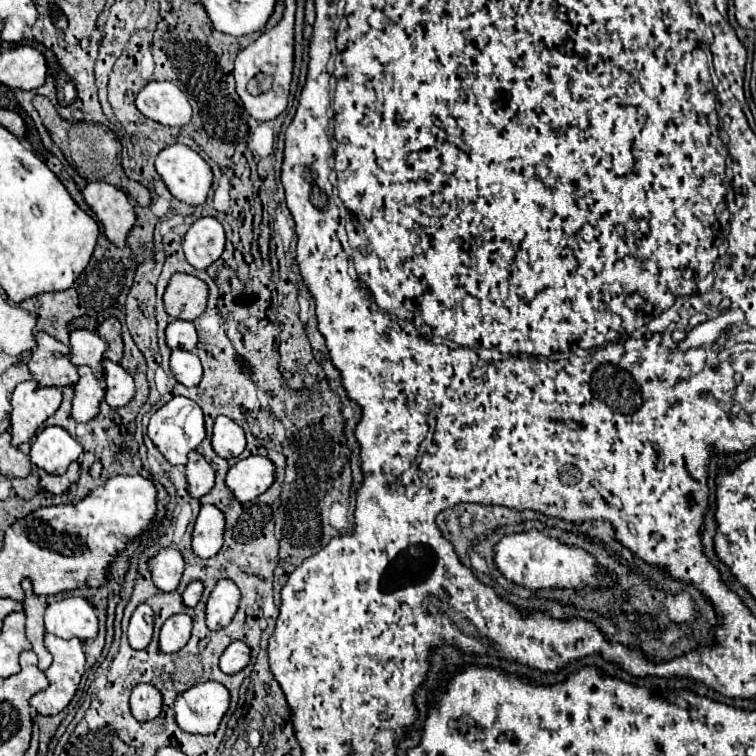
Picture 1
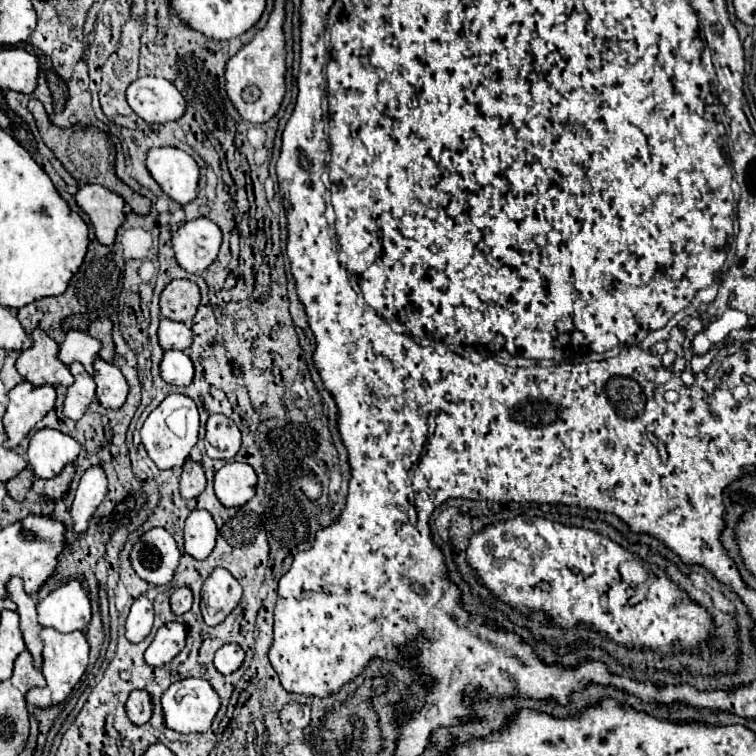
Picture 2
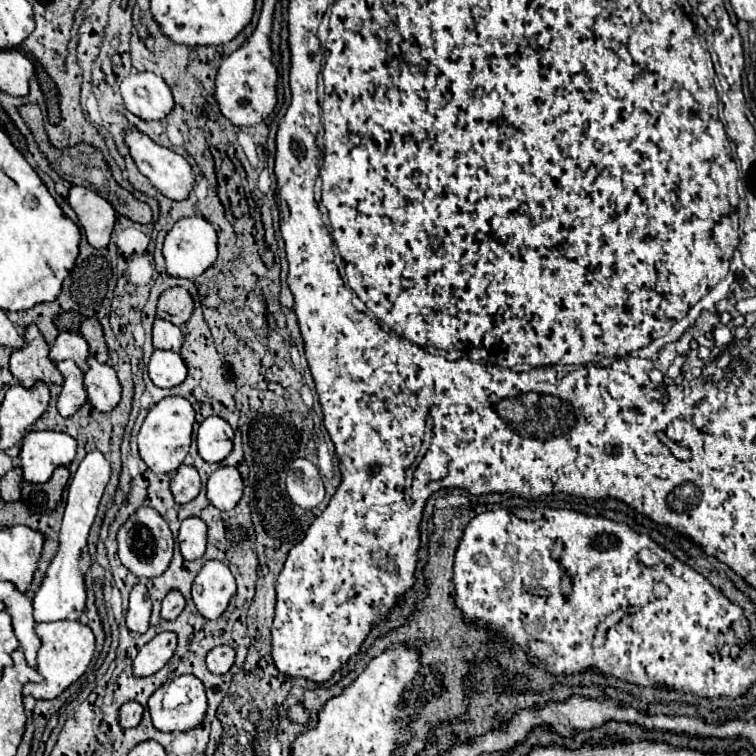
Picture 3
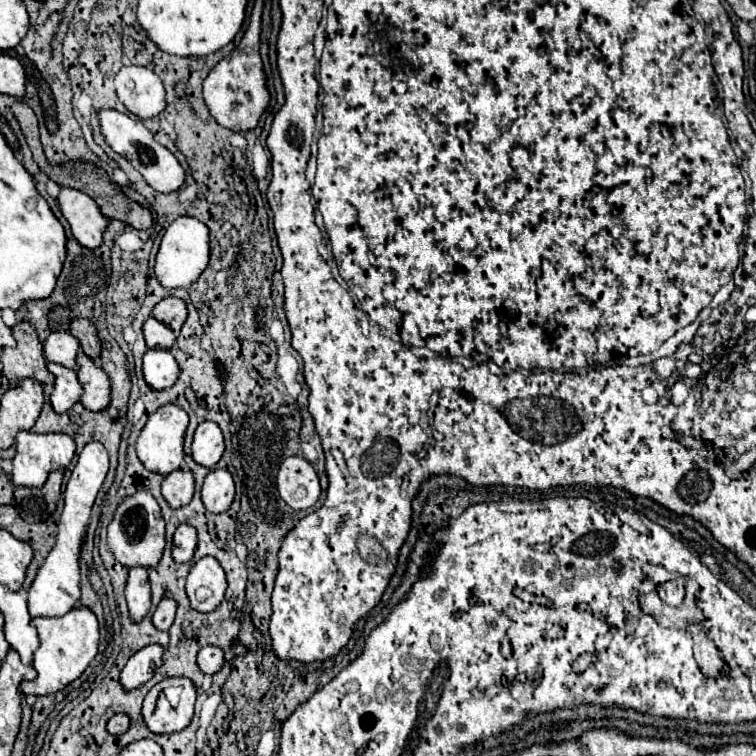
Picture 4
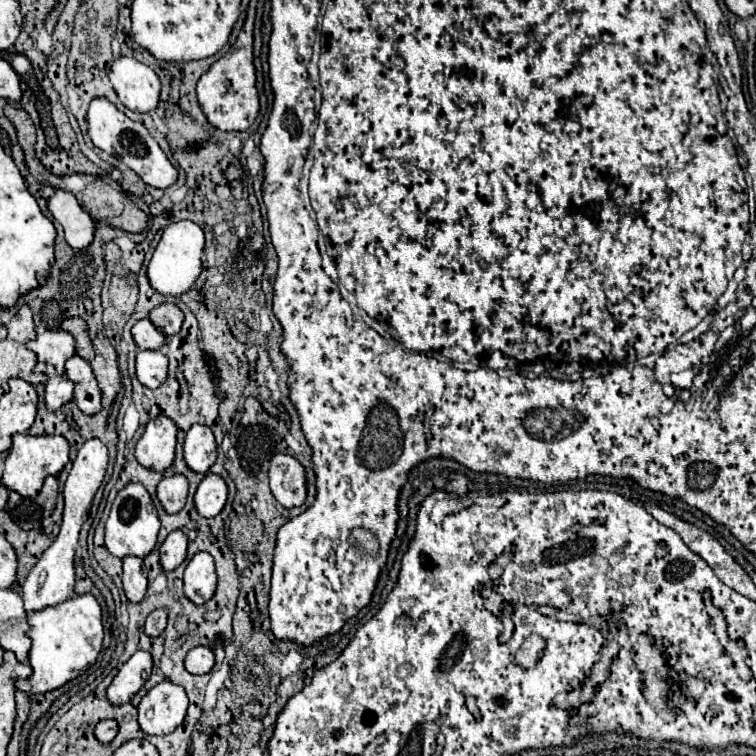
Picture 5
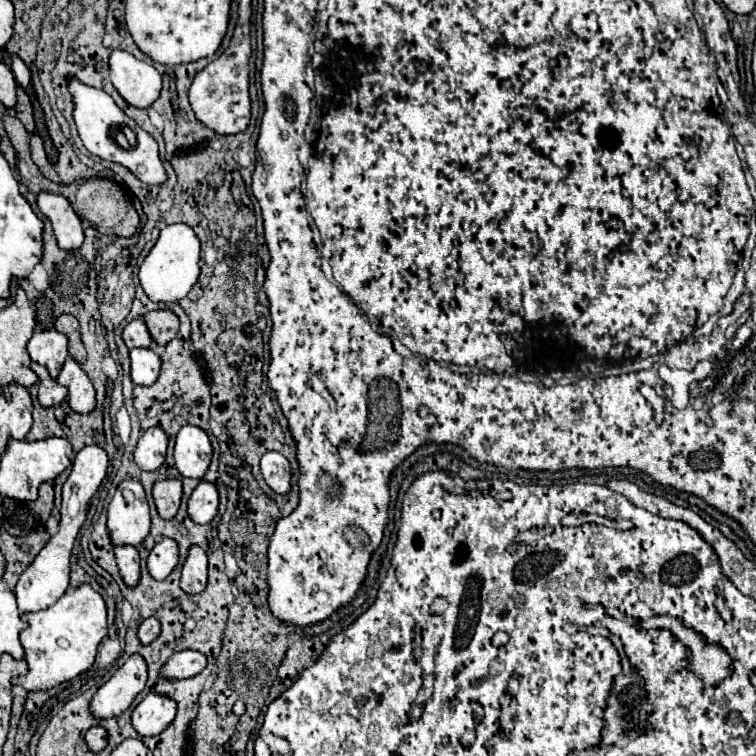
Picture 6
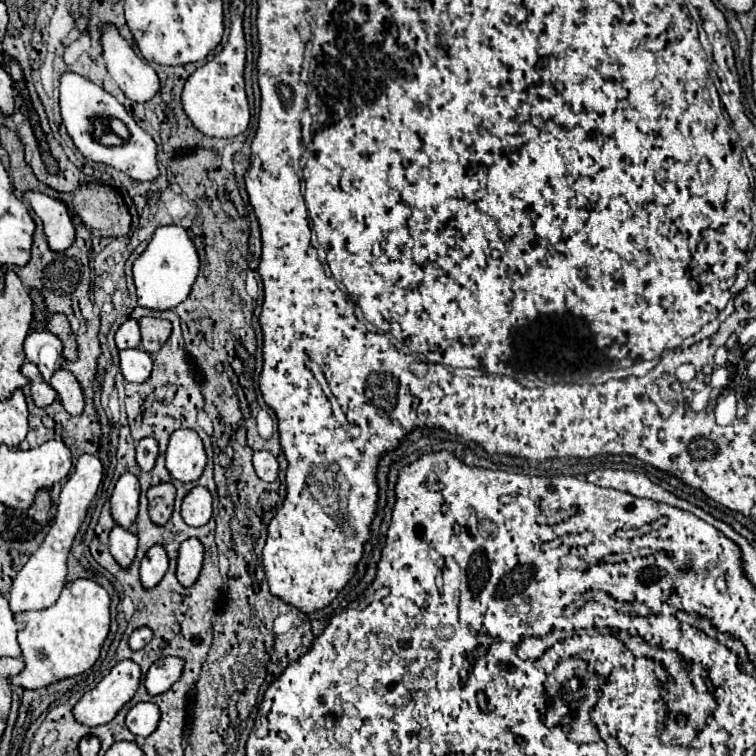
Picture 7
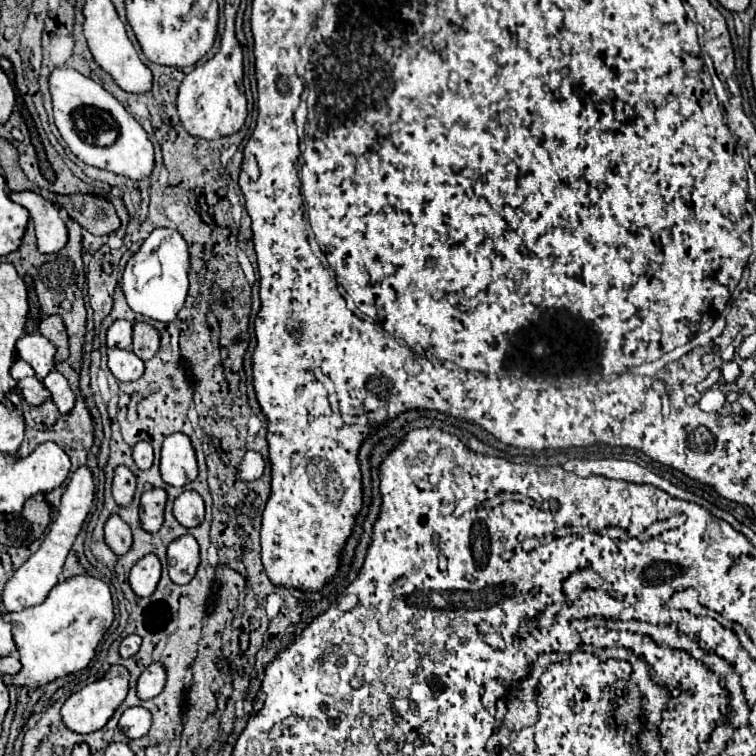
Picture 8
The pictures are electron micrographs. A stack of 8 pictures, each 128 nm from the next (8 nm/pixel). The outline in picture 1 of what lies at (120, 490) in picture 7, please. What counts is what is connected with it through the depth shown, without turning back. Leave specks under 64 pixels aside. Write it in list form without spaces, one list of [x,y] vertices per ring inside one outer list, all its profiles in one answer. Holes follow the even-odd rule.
[[[162,548],[158,556],[148,562],[148,566],[154,584],[162,592],[174,592],[178,588],[184,572],[184,558],[178,548]]]

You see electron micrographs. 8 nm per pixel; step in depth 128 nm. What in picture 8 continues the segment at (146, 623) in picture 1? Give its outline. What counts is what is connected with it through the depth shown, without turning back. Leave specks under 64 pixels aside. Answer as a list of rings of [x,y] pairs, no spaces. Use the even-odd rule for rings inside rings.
[[[116,514],[110,516],[110,520],[106,522],[104,536],[106,536],[106,544],[116,554],[126,554],[132,548],[132,532],[130,532],[130,526],[124,520],[120,520]]]

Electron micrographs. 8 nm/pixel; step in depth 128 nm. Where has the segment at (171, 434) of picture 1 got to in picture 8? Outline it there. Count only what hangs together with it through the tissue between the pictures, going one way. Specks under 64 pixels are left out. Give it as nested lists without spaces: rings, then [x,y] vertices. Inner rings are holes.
[[[138,442],[134,448],[134,462],[140,470],[148,470],[152,466],[152,446],[148,442]]]

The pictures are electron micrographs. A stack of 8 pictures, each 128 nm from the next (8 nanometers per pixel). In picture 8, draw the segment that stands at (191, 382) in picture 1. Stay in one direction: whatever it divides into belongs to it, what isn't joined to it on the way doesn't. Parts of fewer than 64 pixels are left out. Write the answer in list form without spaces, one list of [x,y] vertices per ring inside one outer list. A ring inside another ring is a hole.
[[[108,348],[108,368],[120,382],[134,382],[144,374],[144,362],[132,350]]]

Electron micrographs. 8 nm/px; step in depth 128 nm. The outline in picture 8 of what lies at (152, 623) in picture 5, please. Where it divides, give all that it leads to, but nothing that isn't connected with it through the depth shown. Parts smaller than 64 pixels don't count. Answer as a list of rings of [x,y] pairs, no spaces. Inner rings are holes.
[[[138,634],[126,636],[126,638],[122,640],[122,644],[120,644],[120,656],[122,656],[122,658],[134,656],[134,654],[138,652],[138,648],[140,648],[140,642],[142,642],[142,638],[140,638]]]

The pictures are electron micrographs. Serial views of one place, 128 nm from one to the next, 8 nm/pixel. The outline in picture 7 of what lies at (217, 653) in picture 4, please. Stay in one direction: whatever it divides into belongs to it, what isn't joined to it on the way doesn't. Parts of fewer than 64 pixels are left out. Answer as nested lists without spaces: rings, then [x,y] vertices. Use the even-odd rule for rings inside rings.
[[[166,656],[156,660],[146,674],[146,688],[152,696],[166,692],[174,682],[180,680],[184,670],[184,660],[176,656]]]

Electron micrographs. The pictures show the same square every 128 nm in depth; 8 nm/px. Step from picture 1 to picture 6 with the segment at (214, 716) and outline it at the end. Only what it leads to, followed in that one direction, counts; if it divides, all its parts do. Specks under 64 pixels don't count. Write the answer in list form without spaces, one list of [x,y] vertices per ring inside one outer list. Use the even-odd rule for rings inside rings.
[[[150,692],[132,712],[132,726],[140,736],[162,734],[176,718],[176,700]]]

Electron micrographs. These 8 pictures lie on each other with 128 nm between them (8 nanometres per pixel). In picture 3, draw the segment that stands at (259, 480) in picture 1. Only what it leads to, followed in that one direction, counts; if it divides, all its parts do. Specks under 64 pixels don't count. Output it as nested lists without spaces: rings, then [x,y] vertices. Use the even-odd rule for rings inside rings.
[[[234,466],[218,468],[208,478],[206,494],[208,494],[208,500],[218,510],[232,510],[244,494],[244,482],[242,482],[238,468],[234,468]]]

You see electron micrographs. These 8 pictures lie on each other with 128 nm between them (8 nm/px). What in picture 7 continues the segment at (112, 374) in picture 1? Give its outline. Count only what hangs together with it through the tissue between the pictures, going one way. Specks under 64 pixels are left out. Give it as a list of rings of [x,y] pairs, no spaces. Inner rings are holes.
[[[64,368],[56,370],[50,380],[50,386],[58,392],[58,398],[68,414],[78,416],[84,412],[84,390],[80,382],[76,382],[76,376],[70,370]]]

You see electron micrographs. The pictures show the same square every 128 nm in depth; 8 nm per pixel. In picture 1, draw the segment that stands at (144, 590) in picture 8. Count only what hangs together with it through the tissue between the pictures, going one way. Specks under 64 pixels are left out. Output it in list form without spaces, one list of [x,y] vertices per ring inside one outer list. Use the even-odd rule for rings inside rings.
[[[204,504],[192,532],[194,554],[200,558],[216,556],[224,542],[224,530],[226,530],[224,512],[212,504]]]

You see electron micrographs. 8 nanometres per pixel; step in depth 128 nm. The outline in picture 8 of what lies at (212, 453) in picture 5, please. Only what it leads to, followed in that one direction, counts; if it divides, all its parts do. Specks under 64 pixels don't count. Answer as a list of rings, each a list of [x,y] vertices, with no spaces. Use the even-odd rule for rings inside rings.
[[[176,432],[164,440],[160,472],[170,486],[186,486],[198,476],[194,446],[186,434]]]

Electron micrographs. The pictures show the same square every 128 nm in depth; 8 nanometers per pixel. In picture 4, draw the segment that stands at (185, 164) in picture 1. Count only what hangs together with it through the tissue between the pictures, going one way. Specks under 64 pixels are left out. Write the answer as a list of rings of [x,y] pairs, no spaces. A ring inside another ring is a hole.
[[[100,110],[100,126],[102,126],[102,134],[104,134],[106,142],[112,146],[112,150],[122,154],[156,192],[164,192],[164,194],[176,192],[184,184],[184,180],[186,180],[184,168],[180,166],[180,162],[168,148],[164,148],[162,144],[158,144],[152,138],[152,132],[142,124],[142,120],[130,118],[116,110]]]

